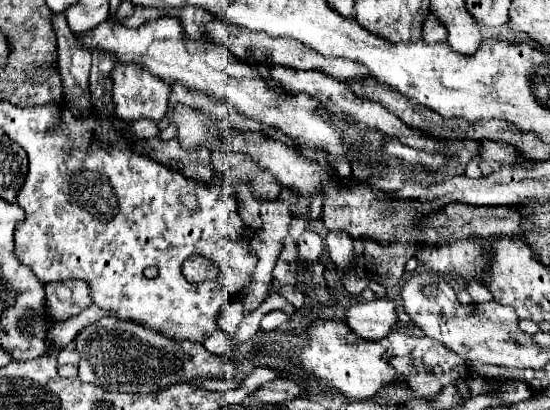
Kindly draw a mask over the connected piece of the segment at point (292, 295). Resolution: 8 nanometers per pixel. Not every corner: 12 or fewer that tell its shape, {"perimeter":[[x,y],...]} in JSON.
{"perimeter":[[282,286],[280,294],[296,310],[302,308],[302,292]]}

